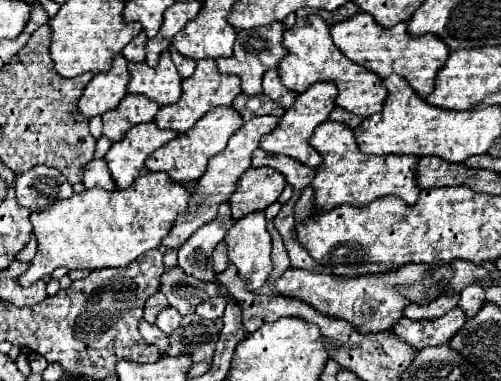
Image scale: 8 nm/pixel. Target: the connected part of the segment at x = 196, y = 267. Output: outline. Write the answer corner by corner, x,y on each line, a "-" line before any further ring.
227,203
219,205
217,217
209,223
205,223
203,227
199,227
189,239
187,243
181,245
179,249
179,261
177,265
183,269
185,275
191,275
199,281
211,281
217,283
215,273
213,273
213,249
217,247
219,241
223,241
227,229
223,227
227,223
227,229
233,225
231,219
231,209
227,207

